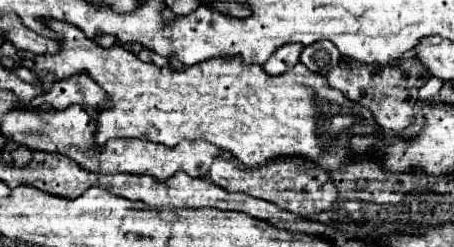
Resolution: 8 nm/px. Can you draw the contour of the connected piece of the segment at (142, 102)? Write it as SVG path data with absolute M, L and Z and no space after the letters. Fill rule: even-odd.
M55 20L49 22L49 28L63 36L61 52L37 56L33 70L41 80L45 80L43 72L53 72L57 80L69 78L77 72L87 72L99 86L105 88L107 96L113 102L113 108L99 108L99 128L95 134L97 144L105 144L111 138L139 138L173 148L181 140L207 140L223 150L229 150L247 168L291 158L311 162L325 172L339 172L353 162L365 160L365 156L351 152L351 136L379 134L381 130L369 108L349 100L347 96L343 96L343 92L331 88L325 76L307 70L301 62L279 76L269 76L261 64L245 64L241 56L213 58L183 70L171 70L169 66L159 68L153 62L139 60L121 44L101 48L95 40L89 40L79 28L73 28L71 24L61 24Z

